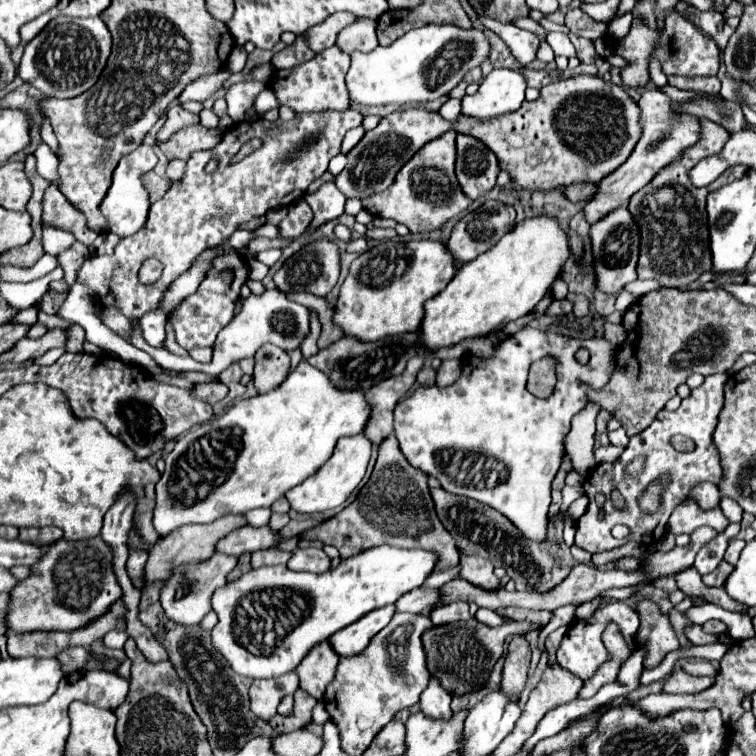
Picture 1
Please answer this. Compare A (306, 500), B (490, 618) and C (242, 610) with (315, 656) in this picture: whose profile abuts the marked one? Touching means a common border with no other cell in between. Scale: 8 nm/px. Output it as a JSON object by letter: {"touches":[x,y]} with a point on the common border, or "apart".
{"A":"apart","B":"apart","C":{"touches":[310,651]}}

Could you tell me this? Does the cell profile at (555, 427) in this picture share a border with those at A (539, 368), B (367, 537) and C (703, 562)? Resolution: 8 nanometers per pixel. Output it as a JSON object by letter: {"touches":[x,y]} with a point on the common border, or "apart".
{"A":{"touches":[528,374]},"B":{"touches":[405,457]},"C":"apart"}

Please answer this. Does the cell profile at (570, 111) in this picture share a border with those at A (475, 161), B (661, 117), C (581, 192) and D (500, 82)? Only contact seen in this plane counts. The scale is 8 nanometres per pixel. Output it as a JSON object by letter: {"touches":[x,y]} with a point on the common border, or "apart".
{"A":{"touches":[485,145]},"B":{"touches":[632,149]},"C":{"touches":[580,182]},"D":{"touches":[495,116]}}

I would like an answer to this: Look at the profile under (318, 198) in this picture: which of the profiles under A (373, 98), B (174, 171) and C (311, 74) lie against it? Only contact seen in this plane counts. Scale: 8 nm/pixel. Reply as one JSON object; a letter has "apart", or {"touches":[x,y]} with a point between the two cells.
{"A":"apart","B":"apart","C":"apart"}

